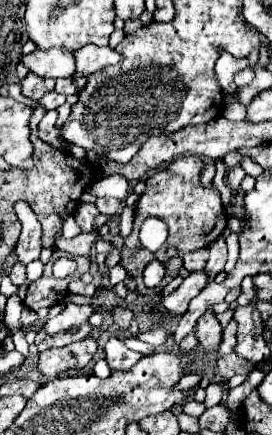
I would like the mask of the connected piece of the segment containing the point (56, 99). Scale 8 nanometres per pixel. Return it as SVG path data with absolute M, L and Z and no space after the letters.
M56 90L52 92L46 92L42 98L40 98L40 104L46 108L46 110L52 110L52 108L58 108L66 102L66 96L64 94L58 94Z

